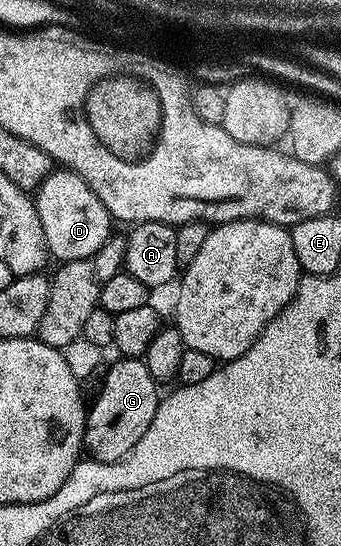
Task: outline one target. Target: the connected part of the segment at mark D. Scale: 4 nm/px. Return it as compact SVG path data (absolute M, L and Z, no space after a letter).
M51 171L47 179L38 186L36 206L40 213L40 225L44 225L46 247L55 260L91 259L112 234L112 220L108 209L75 171Z

